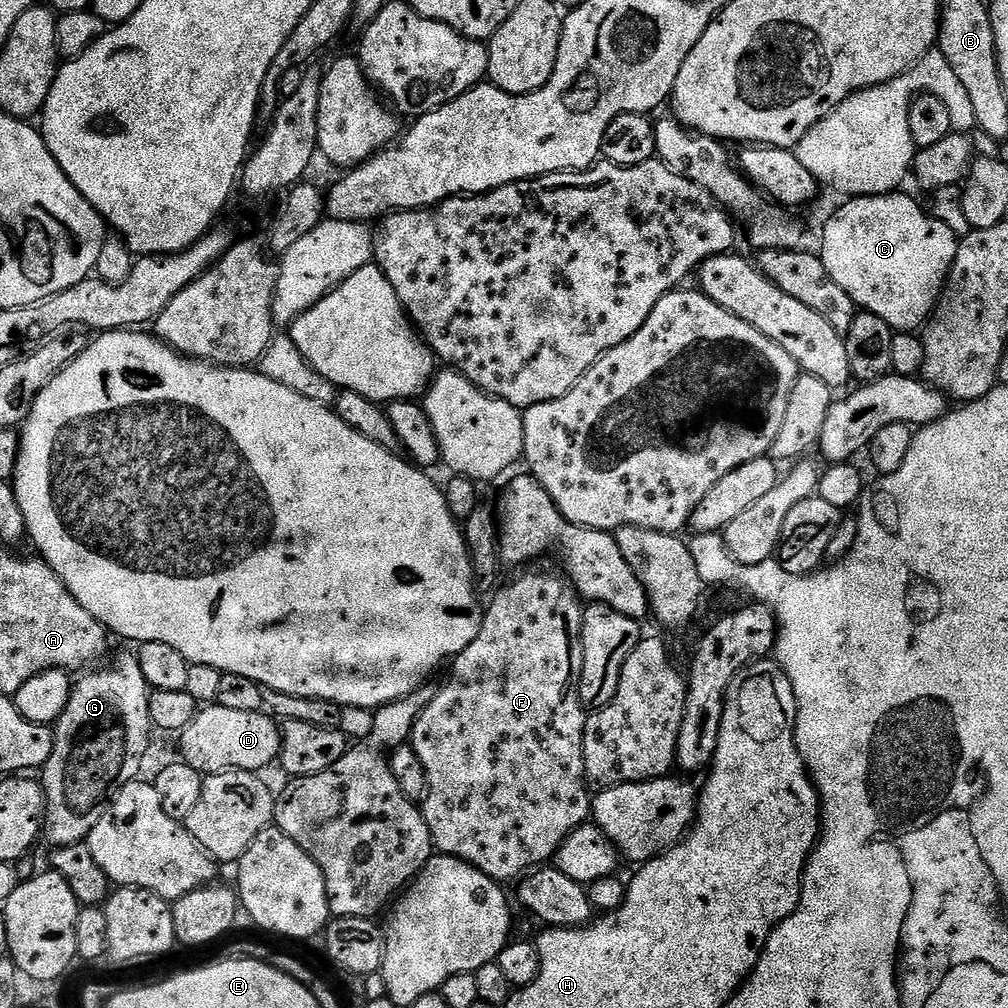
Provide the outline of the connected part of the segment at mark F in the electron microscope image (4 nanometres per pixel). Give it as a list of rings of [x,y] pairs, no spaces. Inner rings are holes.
[[[524,570],[517,580],[512,580],[508,585],[497,587],[491,593],[488,608],[486,604],[486,611],[483,613],[480,621],[480,629],[478,630],[478,638],[474,638],[474,642],[470,642],[470,646],[466,646],[466,650],[462,650],[462,654],[458,654],[450,664],[452,667],[452,677],[441,686],[440,692],[438,691],[433,695],[432,701],[428,703],[422,710],[420,717],[416,719],[416,724],[412,727],[411,746],[414,754],[418,758],[418,762],[424,771],[424,782],[426,791],[422,801],[422,811],[424,813],[424,821],[432,835],[432,843],[437,853],[453,856],[459,860],[465,860],[470,866],[474,866],[482,874],[486,874],[490,879],[497,882],[505,882],[504,880],[519,881],[529,870],[535,870],[541,866],[547,865],[549,861],[556,855],[556,851],[562,846],[562,842],[566,842],[566,838],[578,826],[589,823],[590,813],[592,810],[593,797],[588,796],[588,788],[590,789],[589,781],[586,779],[584,770],[584,721],[586,719],[586,709],[584,703],[580,700],[580,679],[582,678],[582,638],[580,637],[580,630],[577,622],[584,619],[585,605],[582,603],[581,597],[578,595],[575,588],[559,571],[556,572],[528,572],[532,570]]]

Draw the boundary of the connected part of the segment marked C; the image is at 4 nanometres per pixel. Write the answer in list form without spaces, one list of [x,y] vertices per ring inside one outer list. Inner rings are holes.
[[[900,195],[858,196],[844,202],[844,205],[829,218],[828,225],[824,228],[824,237],[820,240],[818,255],[820,261],[826,266],[826,274],[830,274],[830,278],[834,278],[834,282],[838,282],[838,286],[842,286],[842,290],[846,290],[846,294],[850,294],[850,298],[855,302],[857,309],[882,318],[882,322],[889,324],[896,332],[916,332],[935,313],[937,303],[944,291],[944,283],[948,281],[948,271],[951,270],[952,263],[956,257],[958,238],[954,234],[954,230],[950,230],[950,226],[945,226],[943,222],[938,222],[938,218],[934,218],[925,209],[923,212],[918,201],[911,200],[908,196]]]

